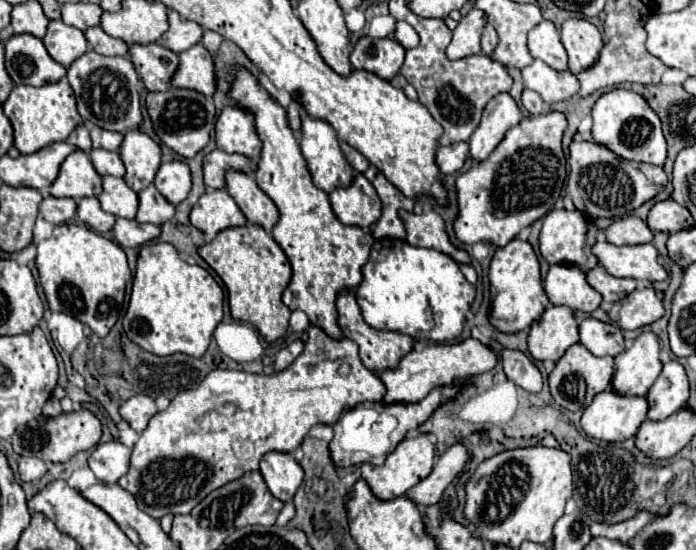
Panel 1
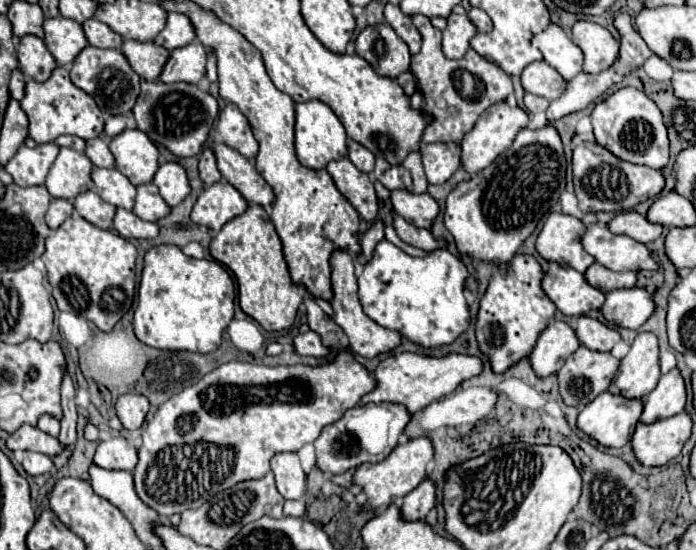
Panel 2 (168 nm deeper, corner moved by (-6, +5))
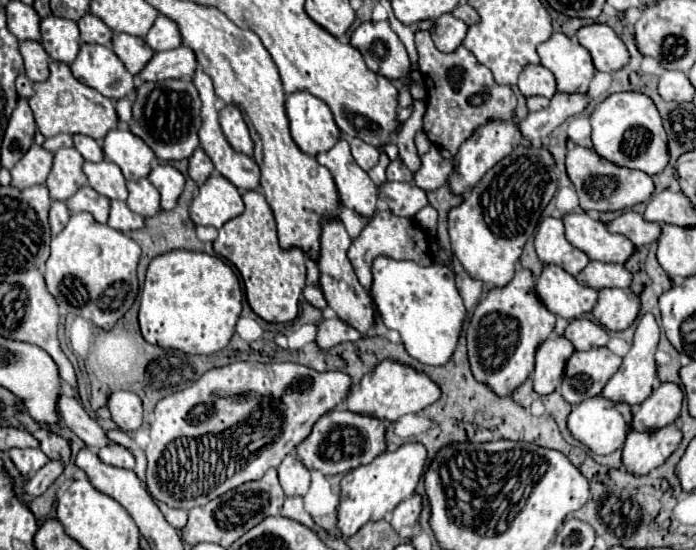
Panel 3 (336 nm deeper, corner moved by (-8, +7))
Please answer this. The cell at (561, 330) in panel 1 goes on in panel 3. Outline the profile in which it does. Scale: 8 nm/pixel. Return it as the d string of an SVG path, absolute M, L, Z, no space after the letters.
M563 335L551 337L539 347L535 357L535 371L531 375L535 393L549 395L561 385L565 363L573 351L573 345Z

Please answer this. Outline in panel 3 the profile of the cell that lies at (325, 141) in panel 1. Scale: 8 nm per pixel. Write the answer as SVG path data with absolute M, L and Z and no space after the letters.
M305 91L287 95L285 111L293 141L311 157L331 149L341 137L329 107Z

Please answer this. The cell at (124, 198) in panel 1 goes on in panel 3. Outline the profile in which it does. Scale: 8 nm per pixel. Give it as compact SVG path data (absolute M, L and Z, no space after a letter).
M99 161L99 163L85 163L83 173L87 175L89 185L109 197L109 199L127 199L127 185L121 169L115 163L109 161Z

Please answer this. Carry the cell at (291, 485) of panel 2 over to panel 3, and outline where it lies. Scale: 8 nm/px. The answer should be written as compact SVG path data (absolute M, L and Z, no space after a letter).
M291 453L279 465L279 481L287 497L305 495L311 483L311 475L309 469L305 469L305 465Z

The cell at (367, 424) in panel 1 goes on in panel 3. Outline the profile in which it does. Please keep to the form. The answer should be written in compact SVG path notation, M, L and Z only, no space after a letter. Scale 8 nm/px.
M329 411L315 425L313 431L295 447L297 459L307 469L317 469L323 475L337 475L359 465L371 463L385 451L385 423L367 415L351 411Z

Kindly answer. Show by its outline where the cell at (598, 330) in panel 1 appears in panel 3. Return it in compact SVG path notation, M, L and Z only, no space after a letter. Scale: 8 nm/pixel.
M573 319L567 325L563 337L569 339L577 351L589 351L593 347L603 347L609 341L607 331L589 319Z

